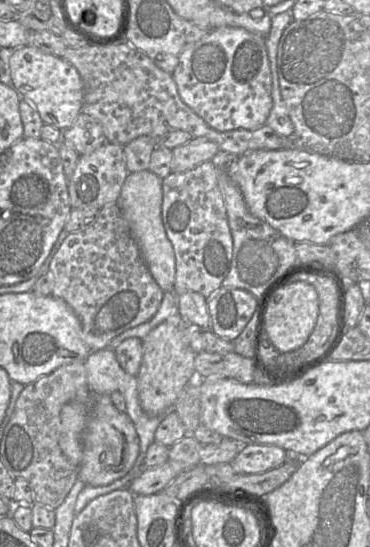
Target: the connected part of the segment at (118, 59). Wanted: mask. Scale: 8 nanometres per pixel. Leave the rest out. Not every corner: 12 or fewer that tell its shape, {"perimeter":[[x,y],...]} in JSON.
{"perimeter":[[129,43],[66,47],[83,110],[121,146],[182,130],[223,156],[291,146],[269,126],[217,131]]}

